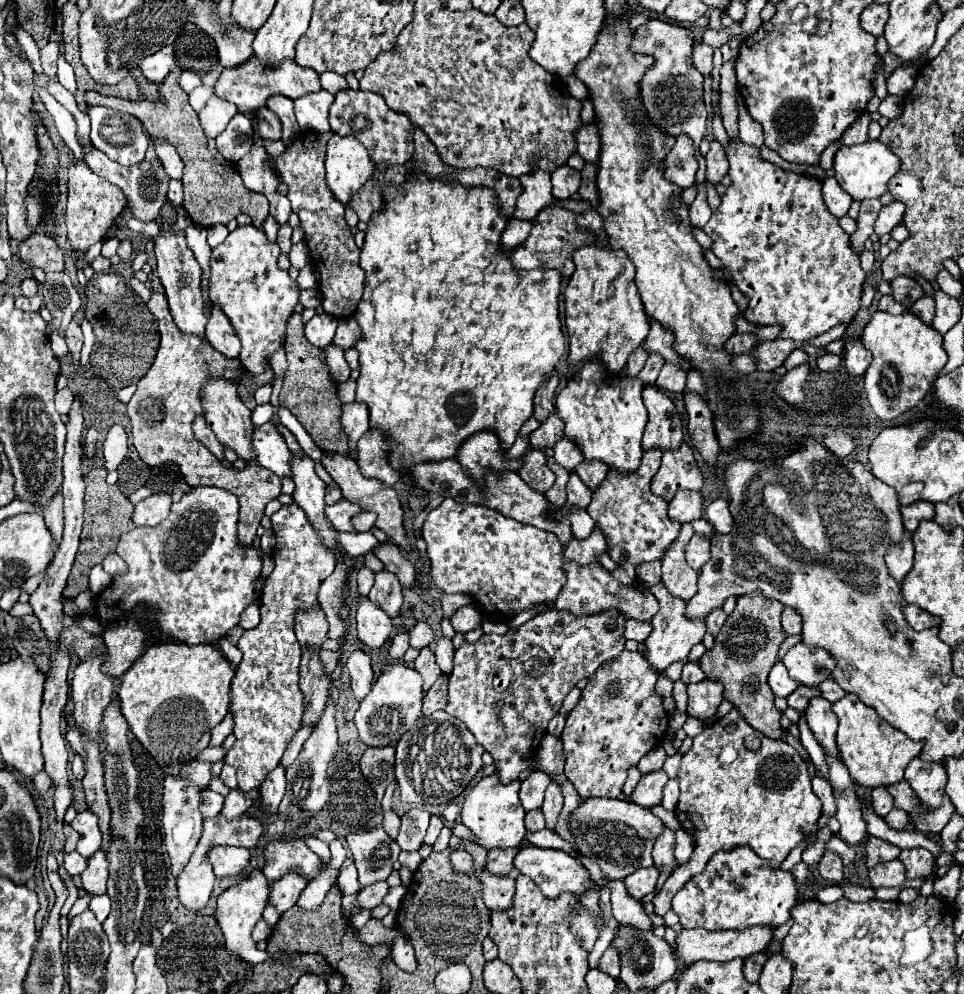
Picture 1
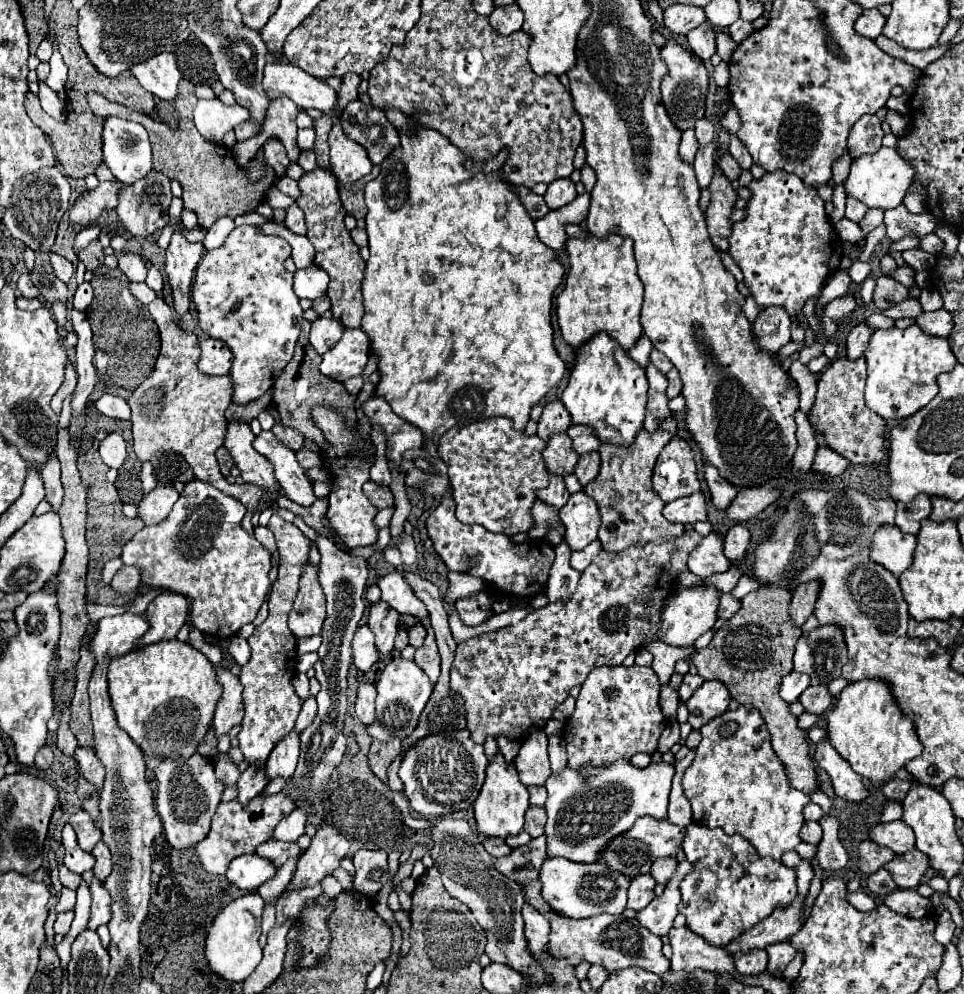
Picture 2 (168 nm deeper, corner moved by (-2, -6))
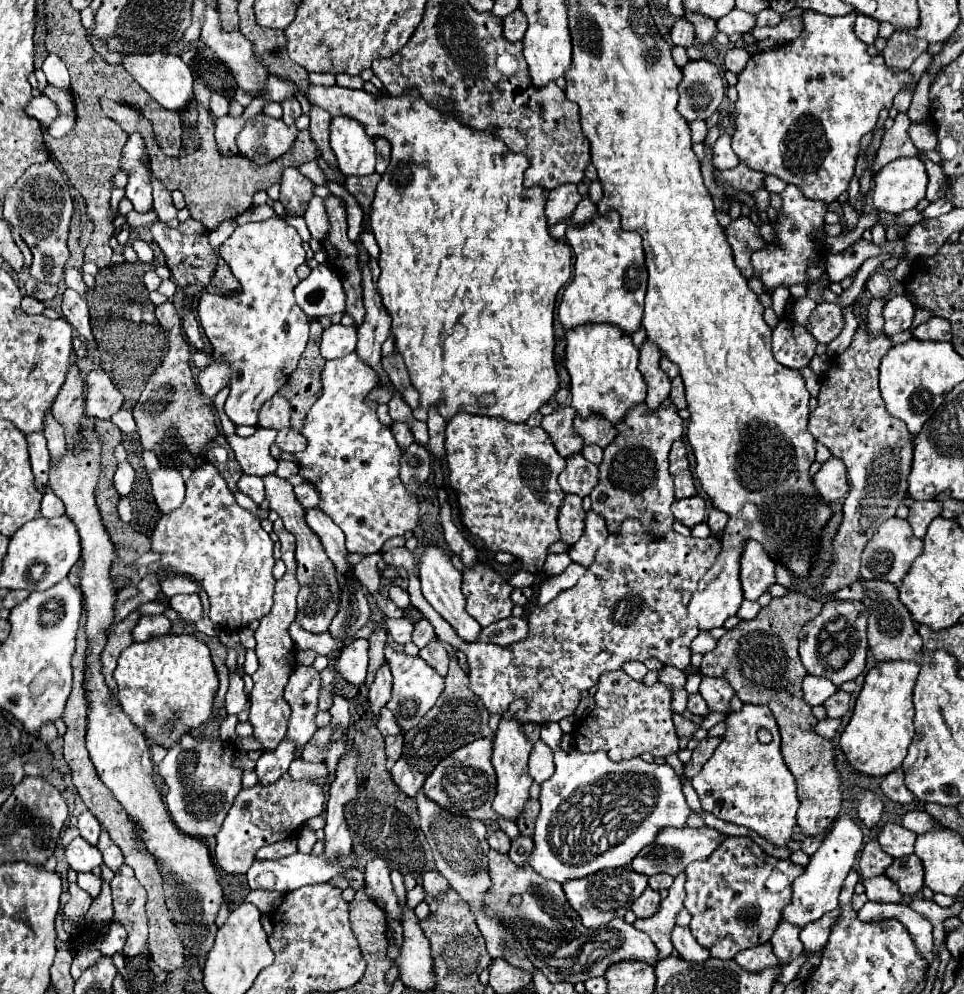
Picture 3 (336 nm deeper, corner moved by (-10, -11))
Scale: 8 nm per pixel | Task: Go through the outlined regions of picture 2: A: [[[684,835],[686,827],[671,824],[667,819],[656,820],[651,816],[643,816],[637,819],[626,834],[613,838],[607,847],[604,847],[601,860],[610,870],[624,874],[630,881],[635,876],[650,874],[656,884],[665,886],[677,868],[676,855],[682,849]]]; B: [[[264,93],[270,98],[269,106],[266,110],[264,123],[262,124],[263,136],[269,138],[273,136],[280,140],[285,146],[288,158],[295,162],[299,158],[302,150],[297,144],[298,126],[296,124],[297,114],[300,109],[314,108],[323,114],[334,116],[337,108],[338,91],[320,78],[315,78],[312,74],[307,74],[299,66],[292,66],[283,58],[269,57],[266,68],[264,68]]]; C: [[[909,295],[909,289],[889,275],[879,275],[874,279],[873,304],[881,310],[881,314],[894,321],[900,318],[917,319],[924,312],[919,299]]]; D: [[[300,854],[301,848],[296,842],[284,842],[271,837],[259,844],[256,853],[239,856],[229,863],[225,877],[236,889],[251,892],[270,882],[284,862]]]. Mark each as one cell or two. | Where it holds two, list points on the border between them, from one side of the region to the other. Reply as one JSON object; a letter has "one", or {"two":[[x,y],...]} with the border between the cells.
{"A":{"two":[[675,858],[659,857],[650,866],[650,873]]},"B":{"two":[[270,100],[286,96],[300,108]]},"C":{"two":[[909,298],[906,297],[902,301],[881,311]]},"D":{"two":[[255,853],[271,861],[277,869]]}}

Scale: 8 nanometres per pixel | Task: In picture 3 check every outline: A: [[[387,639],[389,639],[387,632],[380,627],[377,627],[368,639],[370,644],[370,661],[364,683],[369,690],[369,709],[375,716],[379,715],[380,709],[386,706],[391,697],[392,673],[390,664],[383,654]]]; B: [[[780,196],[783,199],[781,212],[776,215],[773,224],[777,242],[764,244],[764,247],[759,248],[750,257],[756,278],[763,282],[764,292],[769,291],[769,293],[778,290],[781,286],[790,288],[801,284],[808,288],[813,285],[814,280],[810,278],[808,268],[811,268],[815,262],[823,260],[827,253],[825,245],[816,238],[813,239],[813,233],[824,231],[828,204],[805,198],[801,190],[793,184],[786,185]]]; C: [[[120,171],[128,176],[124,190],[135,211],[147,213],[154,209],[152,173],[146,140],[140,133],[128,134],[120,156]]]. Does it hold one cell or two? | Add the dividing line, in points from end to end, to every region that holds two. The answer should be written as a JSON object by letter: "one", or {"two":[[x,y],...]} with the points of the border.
{"A":{"two":[[385,659],[375,669],[368,689]]},"B":"one","C":"one"}

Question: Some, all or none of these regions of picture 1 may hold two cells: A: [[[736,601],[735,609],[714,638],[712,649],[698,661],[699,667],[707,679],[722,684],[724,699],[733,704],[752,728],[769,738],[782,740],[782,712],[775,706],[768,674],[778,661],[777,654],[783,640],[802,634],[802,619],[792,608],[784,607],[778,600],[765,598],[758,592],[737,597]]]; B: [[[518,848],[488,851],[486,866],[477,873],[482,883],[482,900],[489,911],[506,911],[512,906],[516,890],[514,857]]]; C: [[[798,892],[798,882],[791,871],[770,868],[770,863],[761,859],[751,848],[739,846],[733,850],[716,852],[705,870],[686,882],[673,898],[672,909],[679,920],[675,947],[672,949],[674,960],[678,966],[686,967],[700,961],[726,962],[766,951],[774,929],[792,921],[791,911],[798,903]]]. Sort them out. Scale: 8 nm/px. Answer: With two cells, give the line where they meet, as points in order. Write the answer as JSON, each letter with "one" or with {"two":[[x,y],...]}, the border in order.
{"A":{"two":[[784,607],[781,612],[781,628],[786,636]]},"B":{"two":[[484,868],[494,875],[501,876],[508,875],[514,870]]},"C":{"two":[[679,929],[704,927],[710,930],[740,930],[755,925],[767,926],[773,929]]}}

